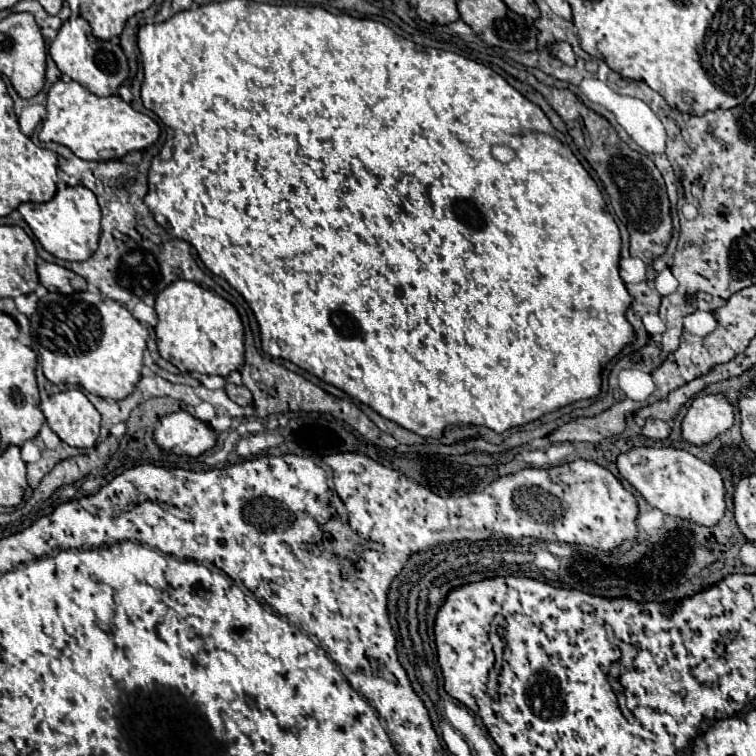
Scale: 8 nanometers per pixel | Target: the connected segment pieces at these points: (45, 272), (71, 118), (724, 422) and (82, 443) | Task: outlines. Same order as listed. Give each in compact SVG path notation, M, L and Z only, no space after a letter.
M39 261L37 275L39 275L39 283L47 291L53 291L53 293L75 293L75 291L87 289L87 281L83 281L83 277L79 277L77 273L65 269L57 263Z
M63 81L51 85L47 95L47 117L39 131L39 141L55 141L69 147L77 157L87 161L121 159L129 151L141 151L155 143L159 125L145 113L135 111L119 95L97 97L77 81Z
M723 395L695 397L681 423L681 437L689 445L707 445L733 425L733 407Z
M69 389L51 395L41 403L49 427L71 447L93 447L99 437L99 411L81 389Z

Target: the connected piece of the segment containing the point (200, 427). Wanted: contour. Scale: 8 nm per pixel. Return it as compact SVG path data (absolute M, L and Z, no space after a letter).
M187 411L165 415L155 429L155 441L163 451L197 457L217 443L217 433L205 421L199 421Z

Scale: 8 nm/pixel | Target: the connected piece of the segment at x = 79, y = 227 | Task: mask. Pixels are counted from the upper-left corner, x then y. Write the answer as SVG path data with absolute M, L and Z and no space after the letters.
M83 185L59 189L47 203L21 203L19 213L31 227L41 247L63 261L87 261L97 249L101 209L97 205L97 197Z

